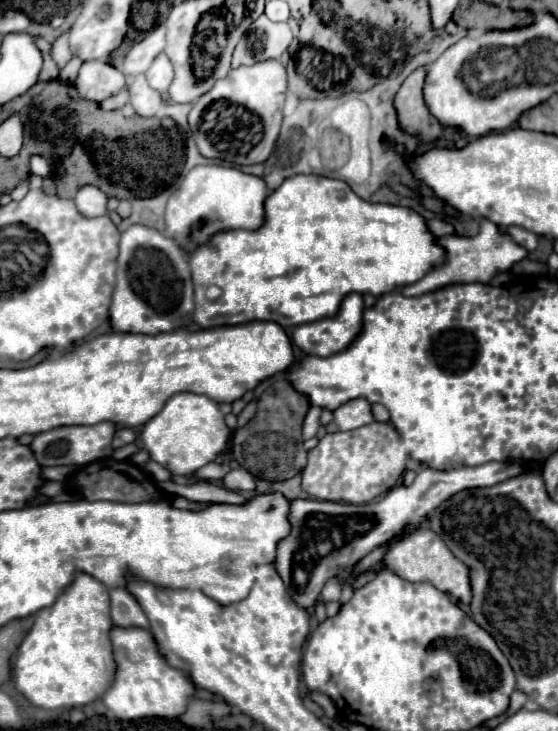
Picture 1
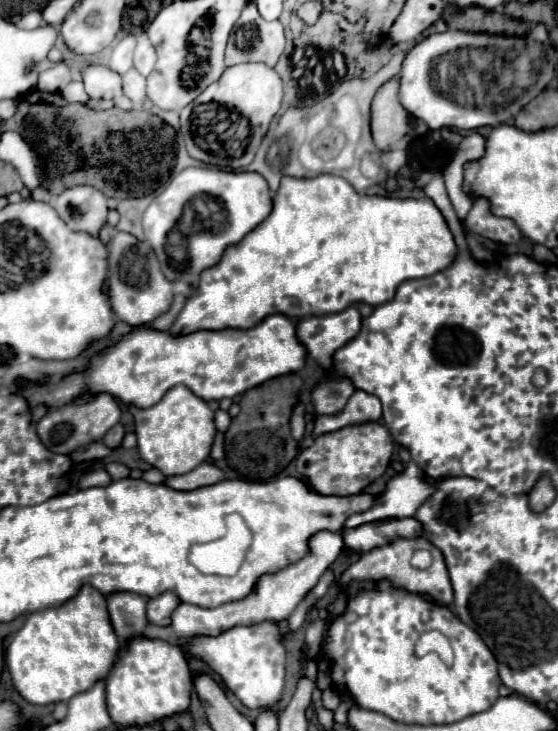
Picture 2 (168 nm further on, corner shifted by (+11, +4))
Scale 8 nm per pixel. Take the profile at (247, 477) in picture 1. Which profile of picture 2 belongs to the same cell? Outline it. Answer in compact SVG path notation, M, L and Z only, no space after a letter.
M203 462L201 466L197 466L195 470L191 470L187 474L167 476L165 484L169 488L173 488L173 490L193 490L193 488L215 484L215 482L219 482L223 478L225 478L225 474L217 466L213 466L209 462Z

